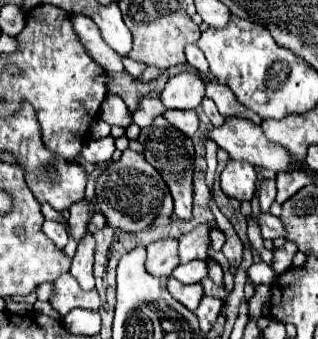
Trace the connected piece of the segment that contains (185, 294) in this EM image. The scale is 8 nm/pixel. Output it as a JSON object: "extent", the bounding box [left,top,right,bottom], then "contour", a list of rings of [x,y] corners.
{"extent":[167,277,203,311],"contour":[[[169,277],[169,281],[167,281],[167,291],[171,291],[171,295],[173,295],[179,303],[183,303],[189,311],[195,311],[197,305],[199,305],[199,301],[201,301],[201,297],[203,297],[203,287],[201,287],[201,283],[183,285],[183,283],[179,283],[179,281],[173,279],[173,277]]]}

